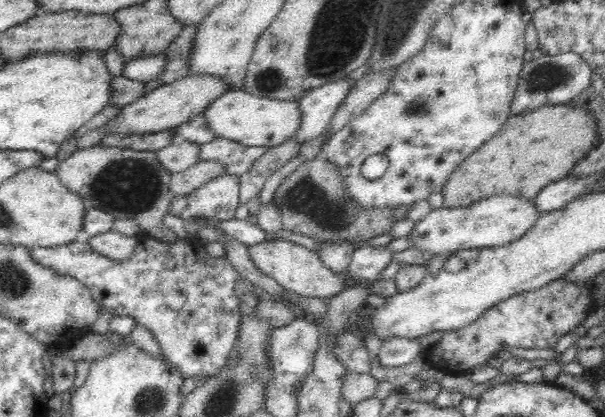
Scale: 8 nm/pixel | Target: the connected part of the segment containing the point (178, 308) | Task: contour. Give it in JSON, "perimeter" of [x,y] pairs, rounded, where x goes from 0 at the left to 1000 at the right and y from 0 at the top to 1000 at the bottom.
{"perimeter":[[[233,561],[218,616],[205,626],[172,616],[155,602],[139,571],[89,592],[50,592],[46,609],[56,628],[129,671],[145,691],[164,736],[185,746],[188,760],[220,760],[228,777],[246,789],[264,825],[271,861],[301,899],[302,911],[329,906],[334,918],[374,885],[395,803],[398,712],[412,695],[412,686],[374,614],[347,614],[337,578],[324,568],[304,568],[278,585]]]}

